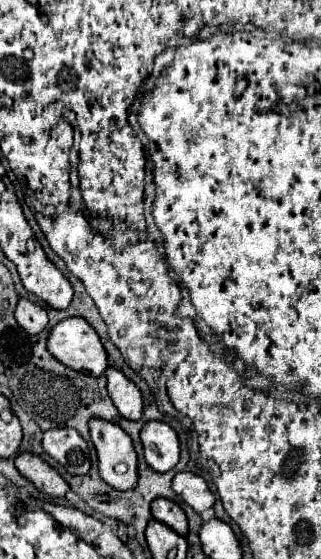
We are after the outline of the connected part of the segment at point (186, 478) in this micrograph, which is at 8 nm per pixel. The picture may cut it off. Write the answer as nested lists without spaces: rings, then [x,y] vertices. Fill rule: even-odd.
[[[181,471],[173,479],[173,489],[177,495],[181,495],[197,513],[203,513],[205,509],[213,507],[215,495],[209,491],[205,479],[201,475],[195,475],[191,471]]]

